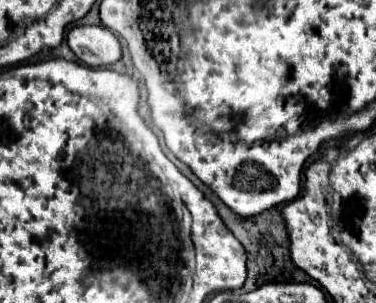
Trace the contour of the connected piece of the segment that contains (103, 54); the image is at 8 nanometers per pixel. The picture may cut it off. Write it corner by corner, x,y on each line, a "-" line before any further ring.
75,27
67,35
67,43
71,51
91,67
117,63
123,55
121,43
105,27

